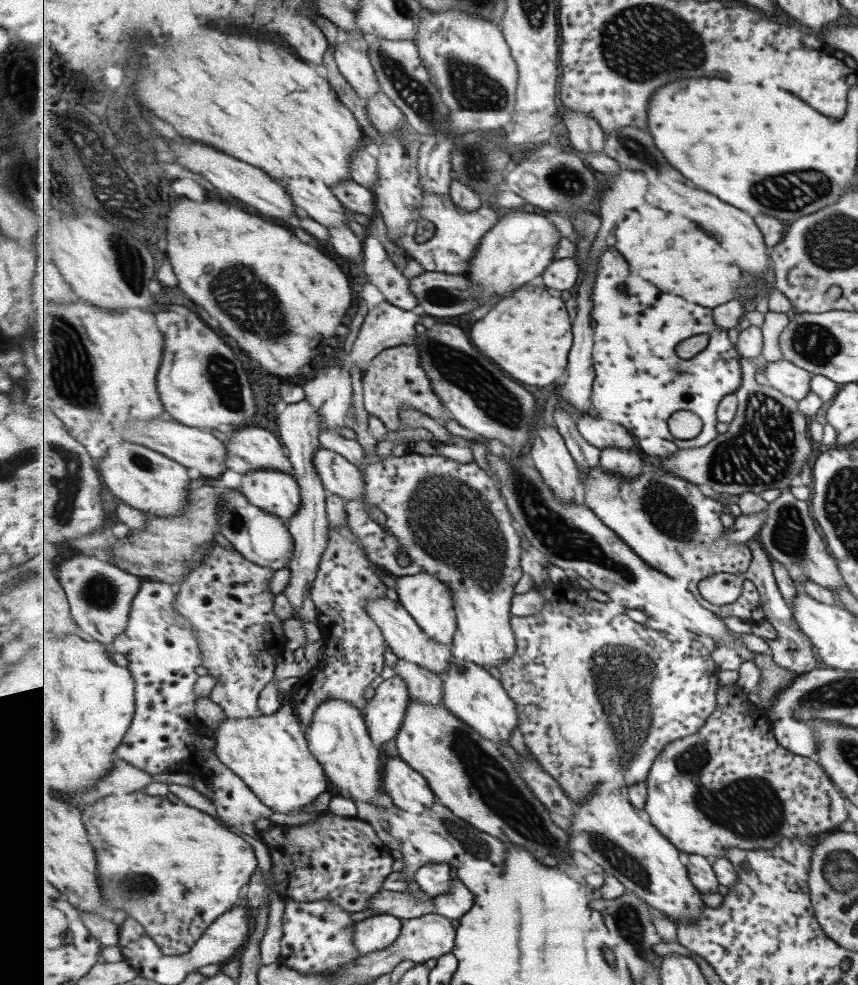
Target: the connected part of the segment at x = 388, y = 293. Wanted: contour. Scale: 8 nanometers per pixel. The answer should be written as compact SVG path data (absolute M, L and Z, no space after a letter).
M373 225L368 228L364 242L364 270L367 280L378 287L386 302L403 310L413 310L419 305L417 297L411 293L410 280L397 269L389 259L385 246L378 239Z

